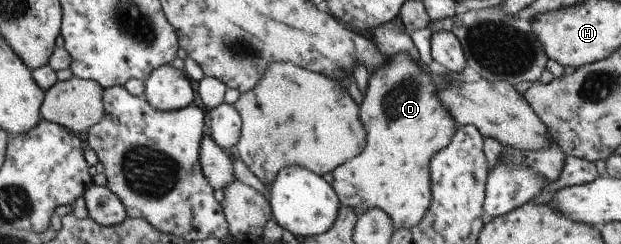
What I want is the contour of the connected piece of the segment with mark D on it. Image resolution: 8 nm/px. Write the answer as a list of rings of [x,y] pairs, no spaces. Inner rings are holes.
[[[396,53],[388,56],[388,61],[370,72],[364,99],[360,104],[360,123],[366,129],[366,147],[364,151],[346,161],[344,165],[332,171],[332,189],[336,191],[342,206],[361,209],[382,209],[396,228],[414,226],[420,223],[431,203],[430,161],[432,157],[446,149],[457,130],[454,117],[446,111],[442,101],[438,99],[438,89],[446,85],[448,76],[445,70],[426,73],[426,65],[420,59],[412,59],[408,53]]]

